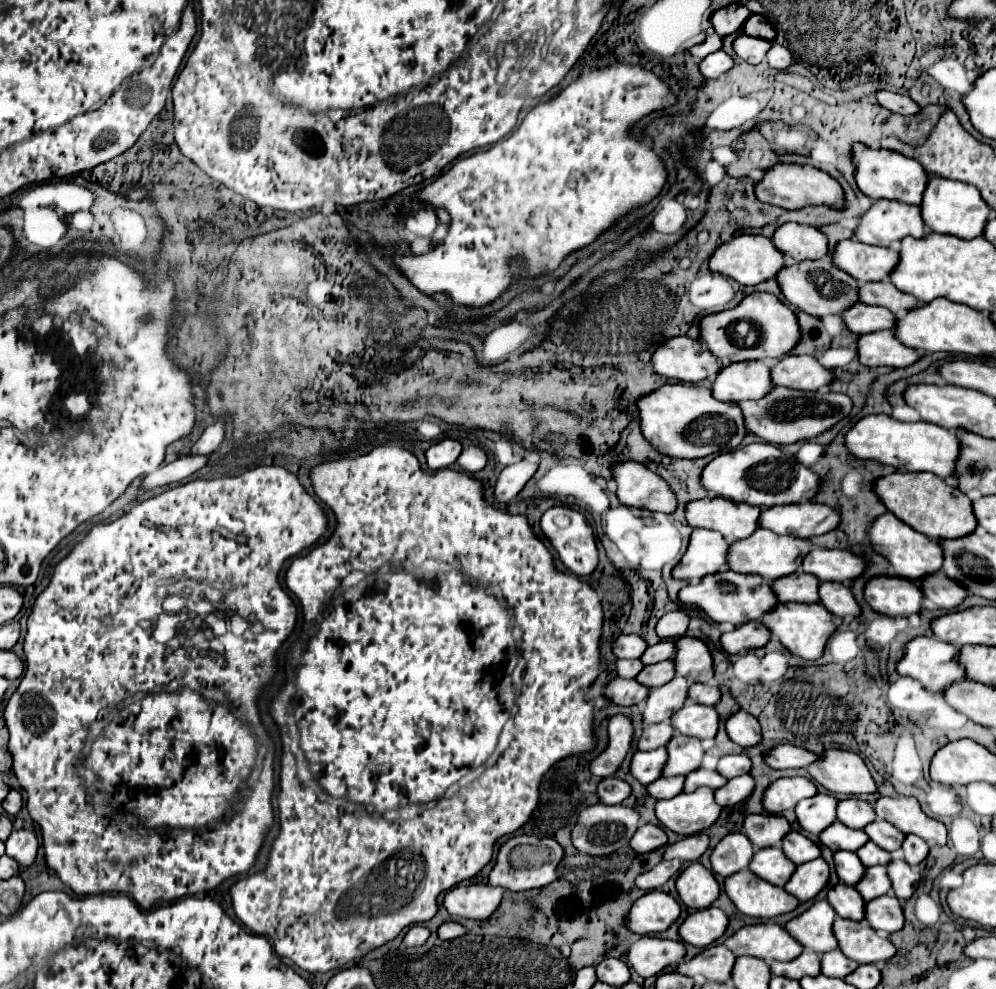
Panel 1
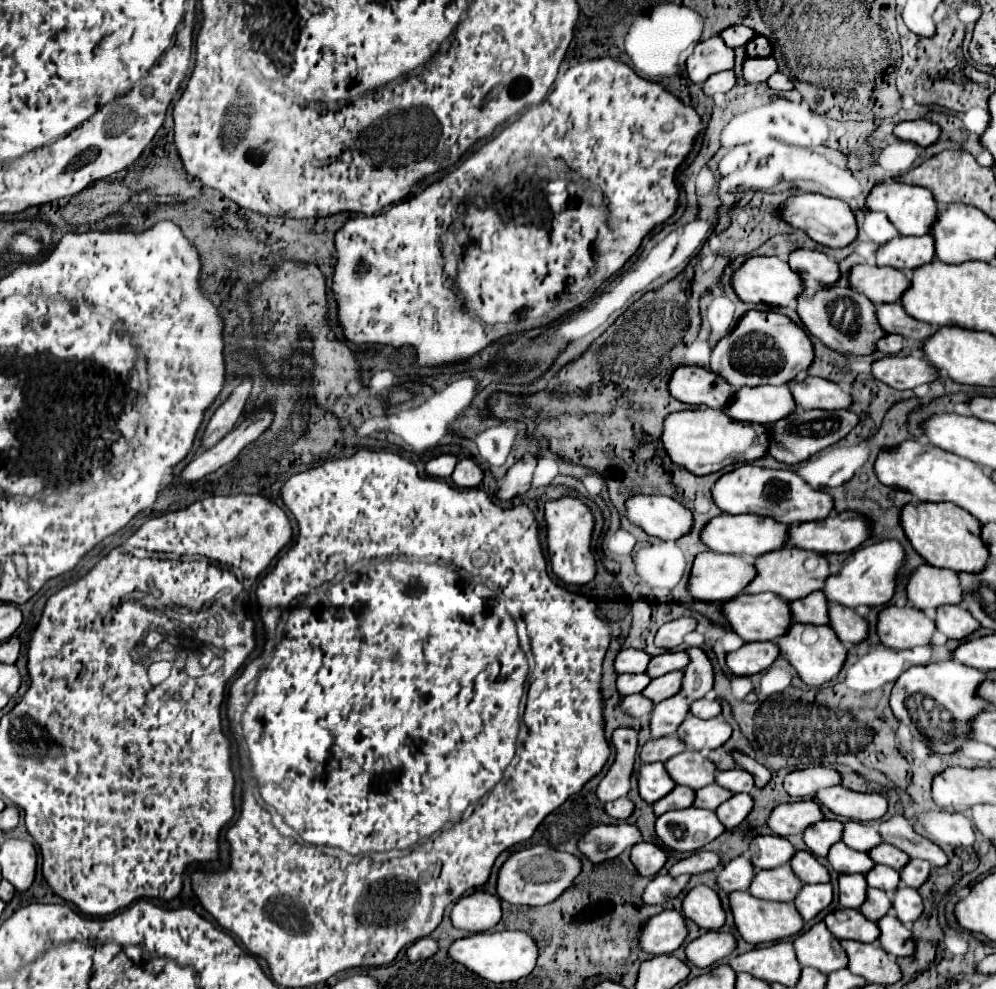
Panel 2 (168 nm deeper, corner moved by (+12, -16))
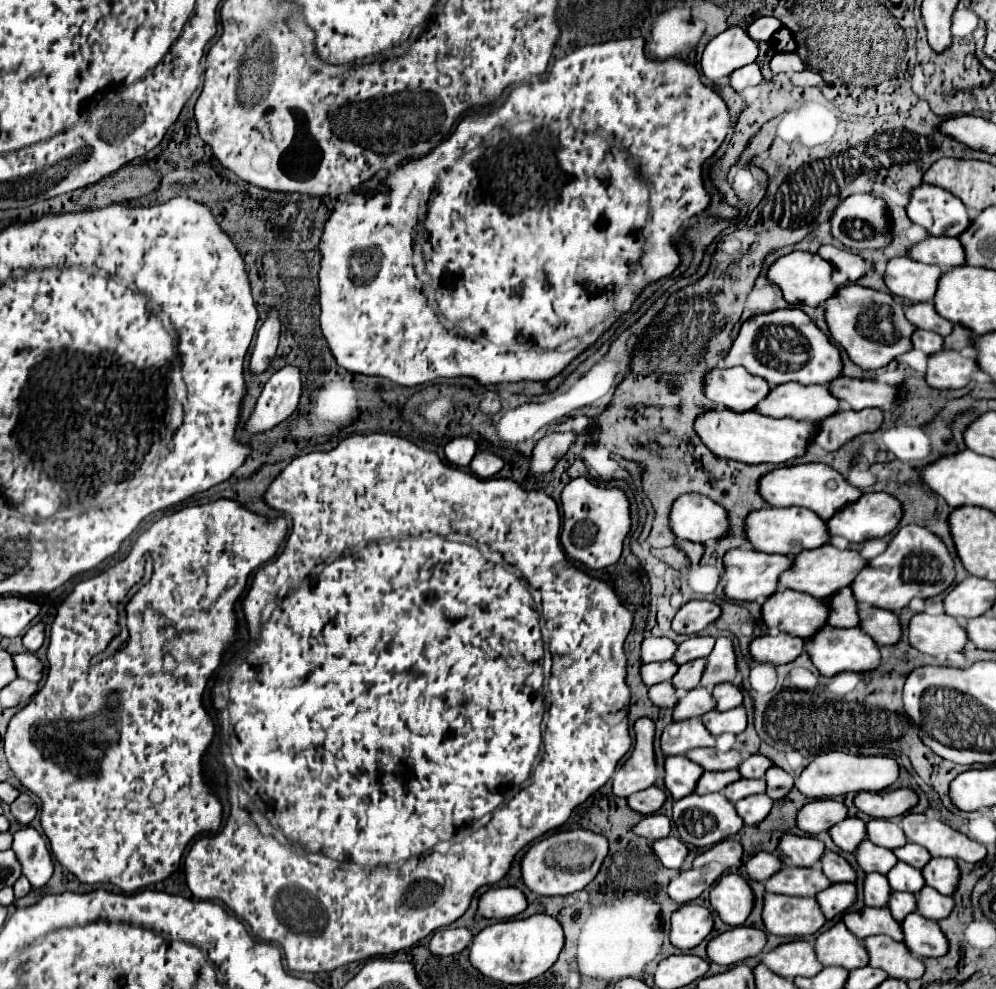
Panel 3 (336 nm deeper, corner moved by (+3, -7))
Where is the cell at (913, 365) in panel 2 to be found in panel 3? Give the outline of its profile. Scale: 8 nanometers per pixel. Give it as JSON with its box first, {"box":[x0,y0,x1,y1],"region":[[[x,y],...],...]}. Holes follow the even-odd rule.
{"box":[925,351,977,389],"region":[[[937,351],[927,357],[925,381],[935,389],[961,389],[971,381],[971,373],[977,369],[973,359],[963,357],[959,351]]]}

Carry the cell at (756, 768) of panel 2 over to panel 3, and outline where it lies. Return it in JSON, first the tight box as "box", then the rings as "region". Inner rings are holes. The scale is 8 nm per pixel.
{"box":[765,765,793,799],"region":[[[773,765],[767,769],[765,773],[765,781],[767,781],[767,795],[771,799],[781,799],[789,793],[789,789],[793,787],[793,777],[791,773],[787,773],[785,769]]]}

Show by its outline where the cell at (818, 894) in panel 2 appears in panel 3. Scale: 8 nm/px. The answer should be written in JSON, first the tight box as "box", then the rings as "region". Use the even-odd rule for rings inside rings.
{"box":[815,883,855,919],"region":[[[831,883],[827,889],[823,889],[815,899],[827,919],[833,919],[835,915],[849,909],[855,901],[855,885],[853,883]]]}

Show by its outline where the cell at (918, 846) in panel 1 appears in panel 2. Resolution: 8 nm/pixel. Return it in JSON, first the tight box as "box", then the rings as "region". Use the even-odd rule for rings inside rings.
{"box":[900,860,930,890],"region":[[[910,860],[904,870],[900,872],[900,878],[902,882],[908,886],[908,888],[914,888],[918,890],[930,876],[930,864],[926,860]]]}

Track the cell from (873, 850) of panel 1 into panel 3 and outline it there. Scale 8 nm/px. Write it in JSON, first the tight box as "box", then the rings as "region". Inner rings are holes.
{"box":[887,863,925,893],"region":[[[897,863],[889,873],[887,873],[889,885],[893,891],[909,891],[909,893],[917,893],[925,881],[921,879],[921,871],[915,867],[909,867],[907,863]]]}

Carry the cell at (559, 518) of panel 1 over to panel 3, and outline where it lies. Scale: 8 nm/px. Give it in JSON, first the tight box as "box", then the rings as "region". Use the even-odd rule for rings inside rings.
{"box":[561,477,631,569],"region":[[[577,477],[563,487],[561,505],[563,505],[561,545],[565,553],[573,561],[579,561],[589,569],[603,569],[617,563],[623,549],[623,539],[627,537],[631,527],[629,501],[625,493],[621,489],[595,487],[595,483],[591,483],[587,477]]]}

